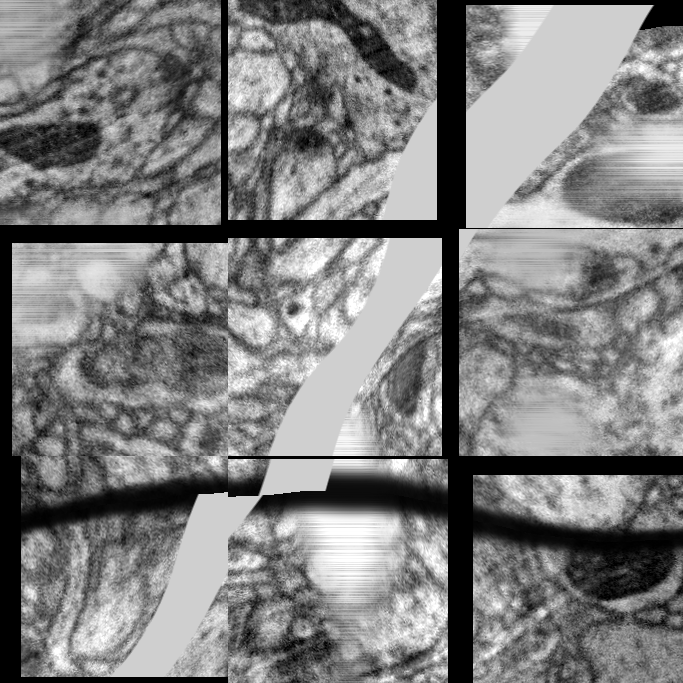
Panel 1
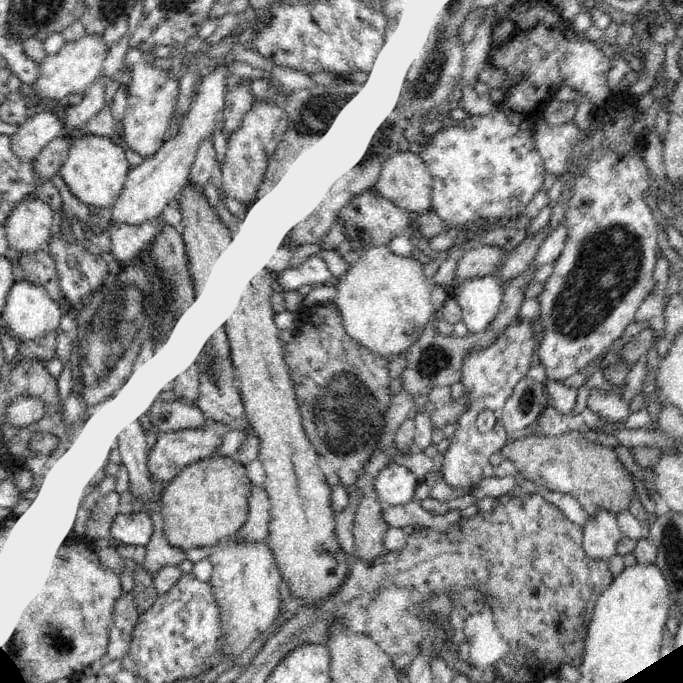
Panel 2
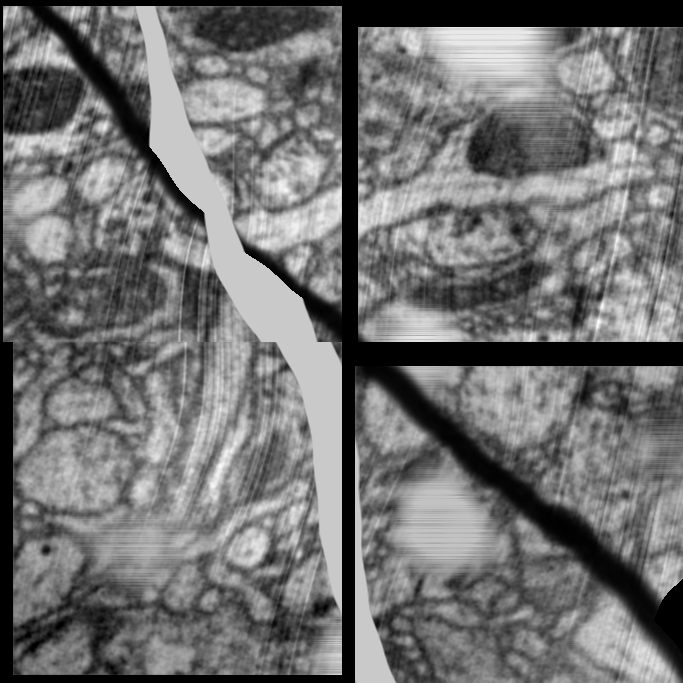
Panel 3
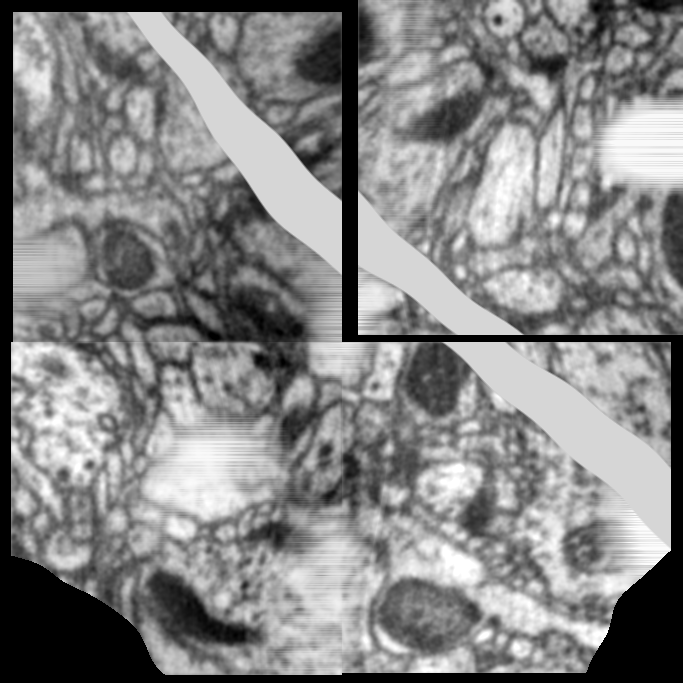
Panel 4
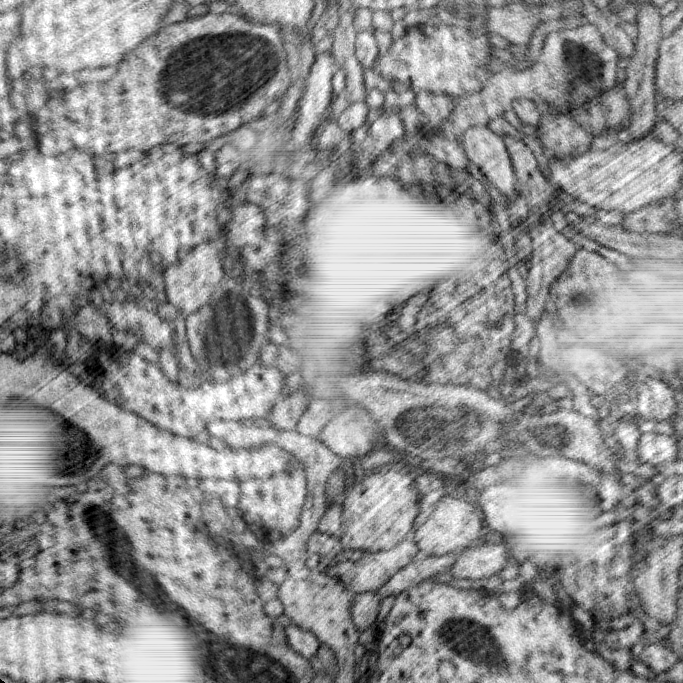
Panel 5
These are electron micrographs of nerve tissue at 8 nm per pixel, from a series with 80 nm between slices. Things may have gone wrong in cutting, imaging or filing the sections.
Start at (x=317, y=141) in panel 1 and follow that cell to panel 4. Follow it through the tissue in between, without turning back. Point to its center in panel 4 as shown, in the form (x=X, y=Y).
(x=322, y=468)

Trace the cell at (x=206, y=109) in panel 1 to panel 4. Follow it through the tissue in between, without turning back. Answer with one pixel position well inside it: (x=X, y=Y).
(x=162, y=442)

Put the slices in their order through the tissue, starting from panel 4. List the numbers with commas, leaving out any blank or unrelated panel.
4, 5, 1, 3, 2

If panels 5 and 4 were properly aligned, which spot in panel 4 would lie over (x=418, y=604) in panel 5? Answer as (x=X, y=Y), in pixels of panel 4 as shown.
(x=126, y=398)

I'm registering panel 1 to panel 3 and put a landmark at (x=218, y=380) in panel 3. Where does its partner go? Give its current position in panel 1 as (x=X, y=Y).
(x=258, y=471)

